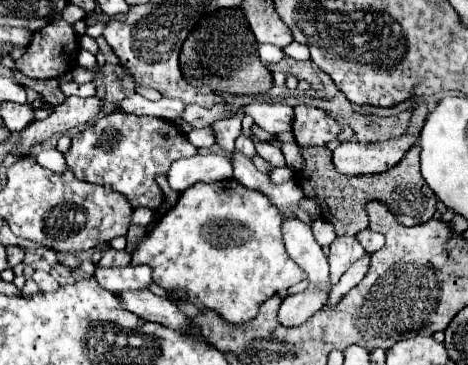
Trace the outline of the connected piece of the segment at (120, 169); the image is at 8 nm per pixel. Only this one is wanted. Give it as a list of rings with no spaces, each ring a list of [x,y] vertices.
[[[114,111],[98,119],[84,133],[76,133],[64,157],[76,179],[94,185],[110,185],[126,195],[132,207],[158,209],[162,203],[162,189],[156,183],[156,175],[166,175],[174,159],[190,157],[196,153],[198,149],[170,121]]]

